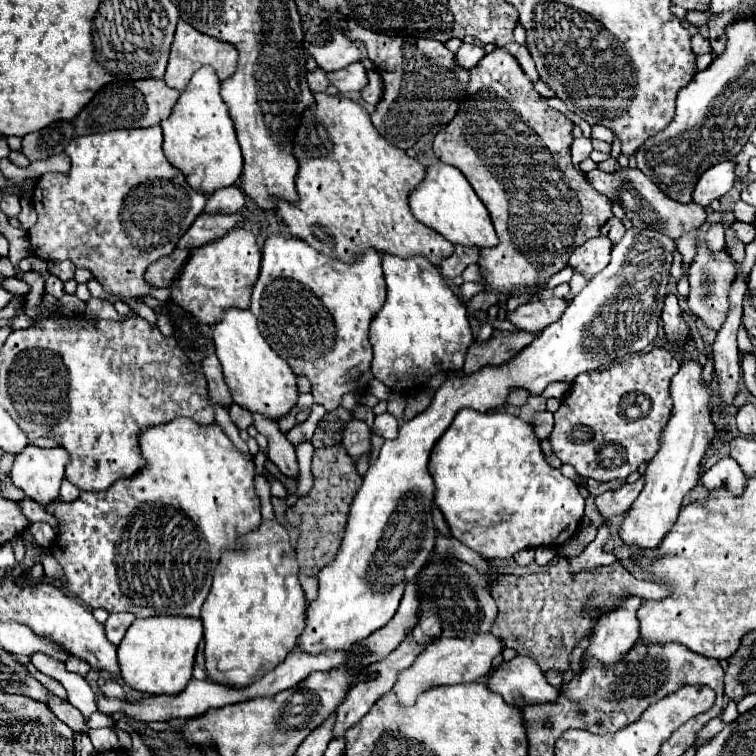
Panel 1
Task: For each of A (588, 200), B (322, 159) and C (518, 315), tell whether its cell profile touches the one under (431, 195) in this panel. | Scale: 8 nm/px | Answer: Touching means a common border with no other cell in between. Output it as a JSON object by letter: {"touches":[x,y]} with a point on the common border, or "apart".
{"A":{"touches":[480,201]},"B":{"touches":[420,221]},"C":"apart"}

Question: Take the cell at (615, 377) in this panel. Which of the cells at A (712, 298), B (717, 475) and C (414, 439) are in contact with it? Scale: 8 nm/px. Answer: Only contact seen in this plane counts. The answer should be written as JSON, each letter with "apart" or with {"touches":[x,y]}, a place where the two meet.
{"A":"apart","B":"apart","C":{"touches":[609,364]}}

